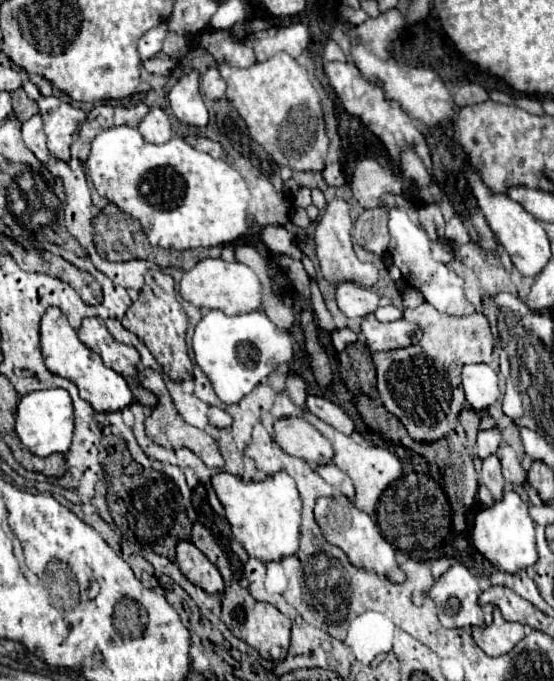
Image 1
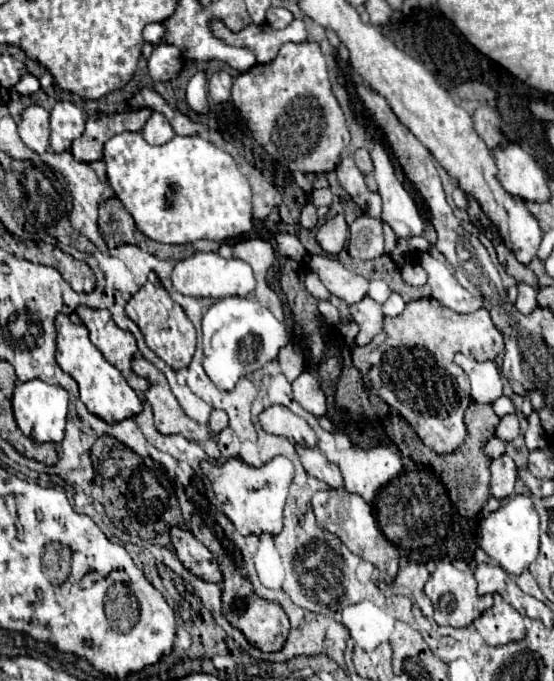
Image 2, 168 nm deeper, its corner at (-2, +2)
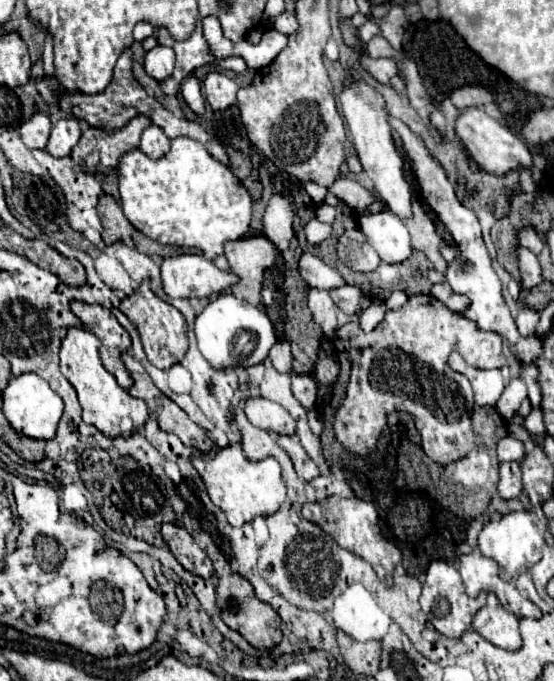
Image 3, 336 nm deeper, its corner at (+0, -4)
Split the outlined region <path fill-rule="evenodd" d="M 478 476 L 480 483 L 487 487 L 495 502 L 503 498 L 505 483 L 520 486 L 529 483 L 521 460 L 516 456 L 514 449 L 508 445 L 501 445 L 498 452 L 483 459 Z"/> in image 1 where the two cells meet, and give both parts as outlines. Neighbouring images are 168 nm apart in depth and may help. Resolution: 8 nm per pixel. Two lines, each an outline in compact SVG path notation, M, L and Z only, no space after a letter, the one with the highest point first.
M501 445L495 455L500 459L504 480L508 484L523 485L529 483L527 472L521 465L514 449L508 445Z
M495 454L483 459L482 469L479 471L478 476L480 483L487 487L495 502L501 501L506 482L502 472L501 461Z

